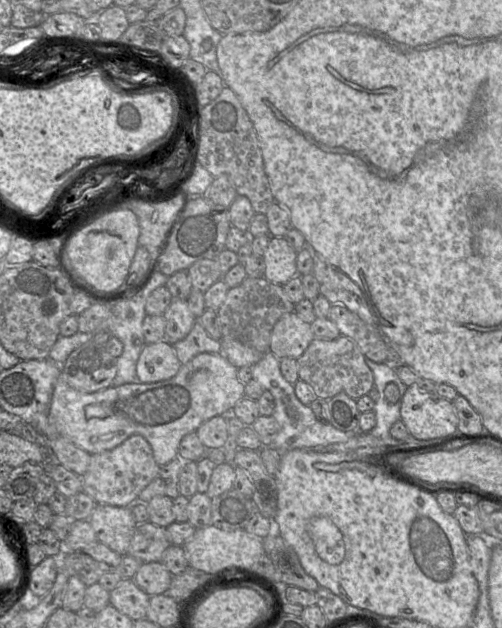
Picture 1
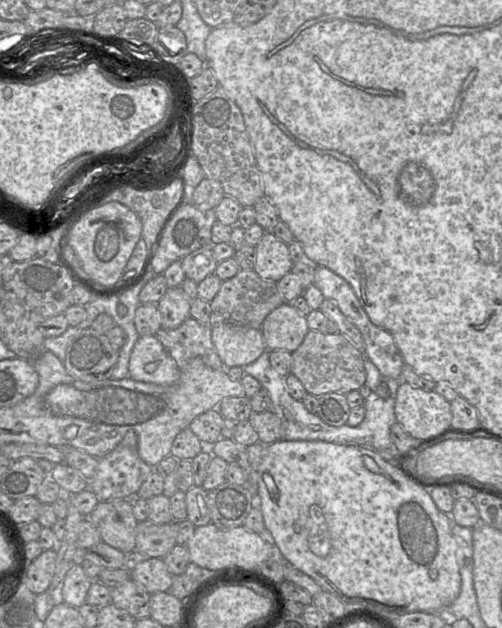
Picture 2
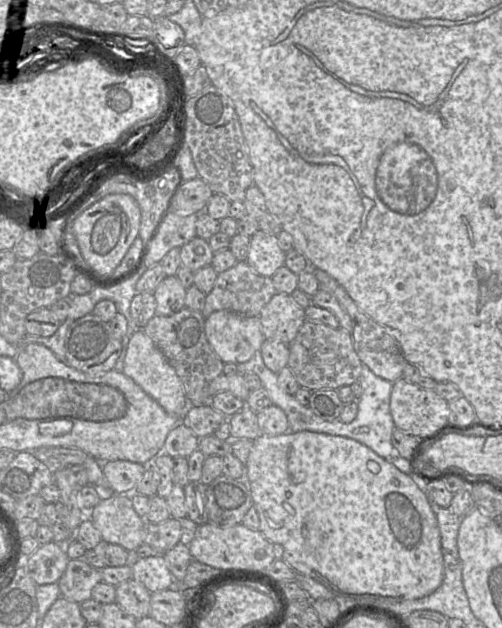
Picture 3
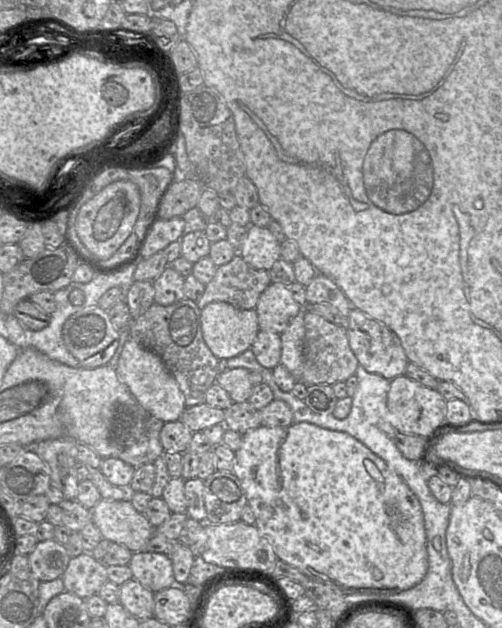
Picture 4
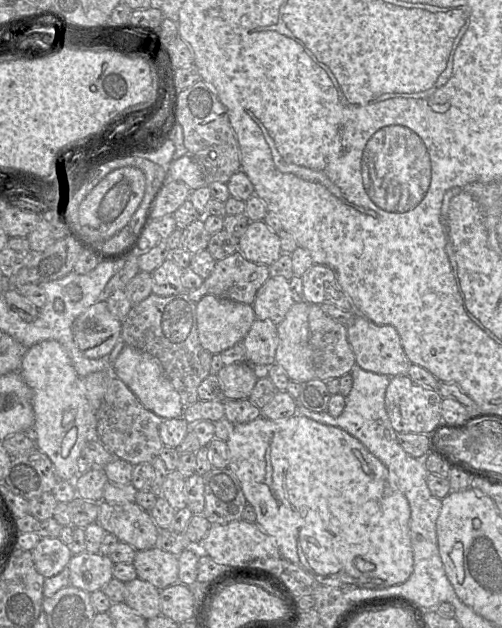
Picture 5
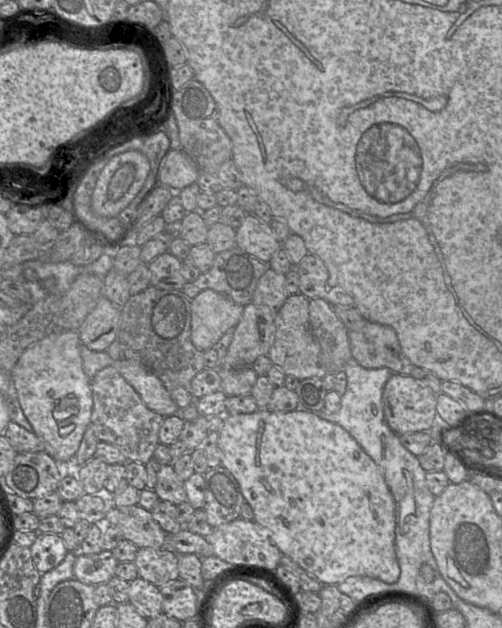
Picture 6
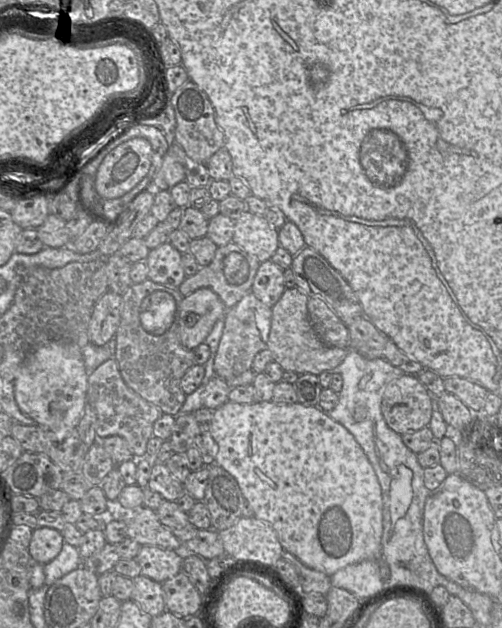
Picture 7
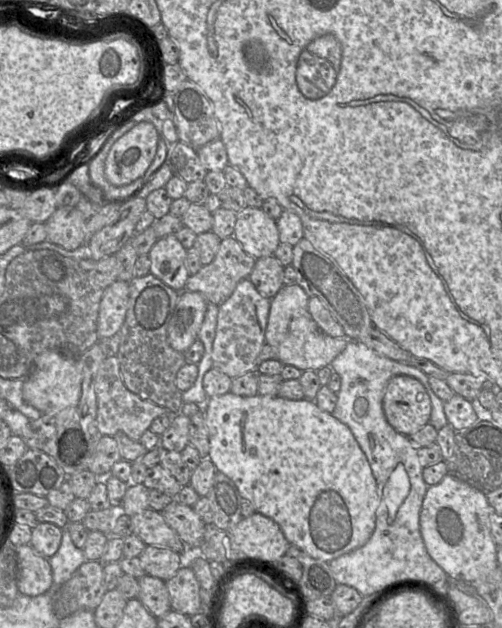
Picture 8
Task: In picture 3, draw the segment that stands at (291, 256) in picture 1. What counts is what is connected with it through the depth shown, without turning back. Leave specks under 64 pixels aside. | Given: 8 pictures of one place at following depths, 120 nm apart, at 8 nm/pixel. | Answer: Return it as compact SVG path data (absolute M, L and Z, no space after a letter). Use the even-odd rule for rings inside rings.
M259 229L250 239L248 265L258 274L272 277L285 265L286 252L280 247L277 236Z

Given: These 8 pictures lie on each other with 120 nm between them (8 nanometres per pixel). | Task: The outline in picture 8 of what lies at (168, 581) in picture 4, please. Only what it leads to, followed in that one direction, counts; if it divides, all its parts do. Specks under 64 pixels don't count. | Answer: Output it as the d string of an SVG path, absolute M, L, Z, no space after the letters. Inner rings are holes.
M147 545L139 559L147 575L164 581L173 578L184 565L184 559L180 553L163 546Z

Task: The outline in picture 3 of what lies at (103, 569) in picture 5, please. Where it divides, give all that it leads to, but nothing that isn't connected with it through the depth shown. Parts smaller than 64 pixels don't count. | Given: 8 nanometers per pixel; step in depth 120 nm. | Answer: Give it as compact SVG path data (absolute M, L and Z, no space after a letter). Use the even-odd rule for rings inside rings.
M70 559L58 584L61 597L81 604L92 599L92 591L101 581L101 570L84 559Z

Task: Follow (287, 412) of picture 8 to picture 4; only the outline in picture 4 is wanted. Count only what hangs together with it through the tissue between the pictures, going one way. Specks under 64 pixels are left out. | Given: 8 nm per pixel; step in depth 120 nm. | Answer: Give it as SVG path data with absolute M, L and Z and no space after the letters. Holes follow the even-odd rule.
M308 422L293 423L287 427L267 427L260 425L252 430L247 431L245 434L242 435L242 444L240 448L235 451L232 473L235 474L240 480L240 483L246 494L247 504L252 508L253 514L255 516L255 525L257 529L263 536L267 537L270 540L277 558L289 564L290 566L297 568L299 571L307 575L311 580L315 580L319 583L327 585L331 587L336 593L341 593L341 595L343 596L351 594L392 595L414 587L415 585L420 583L425 577L428 570L428 555L426 547L427 540L423 512L417 496L412 492L412 490L408 487L404 480L394 470L392 470L383 459L373 453L368 447L366 447L363 443L352 437L350 434L341 431L332 431L324 429Z

